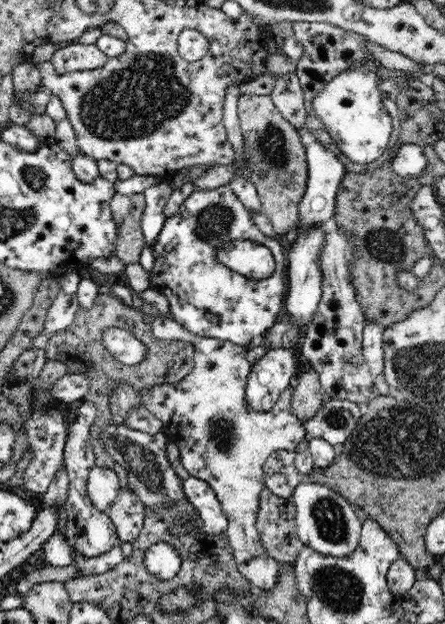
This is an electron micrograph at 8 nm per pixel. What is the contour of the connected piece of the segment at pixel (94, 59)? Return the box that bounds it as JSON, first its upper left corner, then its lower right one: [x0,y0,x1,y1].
[50,41,108,74]

